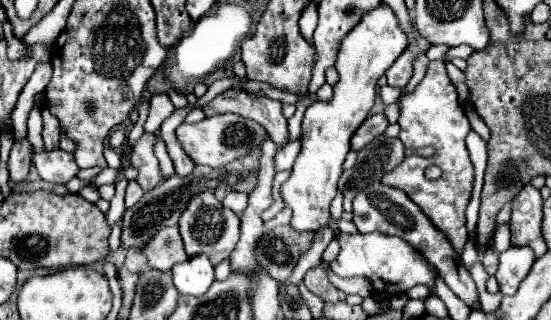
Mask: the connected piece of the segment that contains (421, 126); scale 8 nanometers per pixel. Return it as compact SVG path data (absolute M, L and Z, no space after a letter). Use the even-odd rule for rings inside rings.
M435 60L429 62L423 80L415 86L413 92L403 92L399 96L399 138L405 146L433 146L435 154L429 158L409 156L395 170L383 176L385 186L401 188L421 210L427 214L431 224L445 234L449 244L457 254L463 252L467 244L467 228L465 228L465 208L471 200L473 190L473 164L469 160L469 152L465 146L465 136L471 126L469 120L457 100L457 90L451 84L445 62ZM437 164L443 170L439 180L425 178L425 168Z

